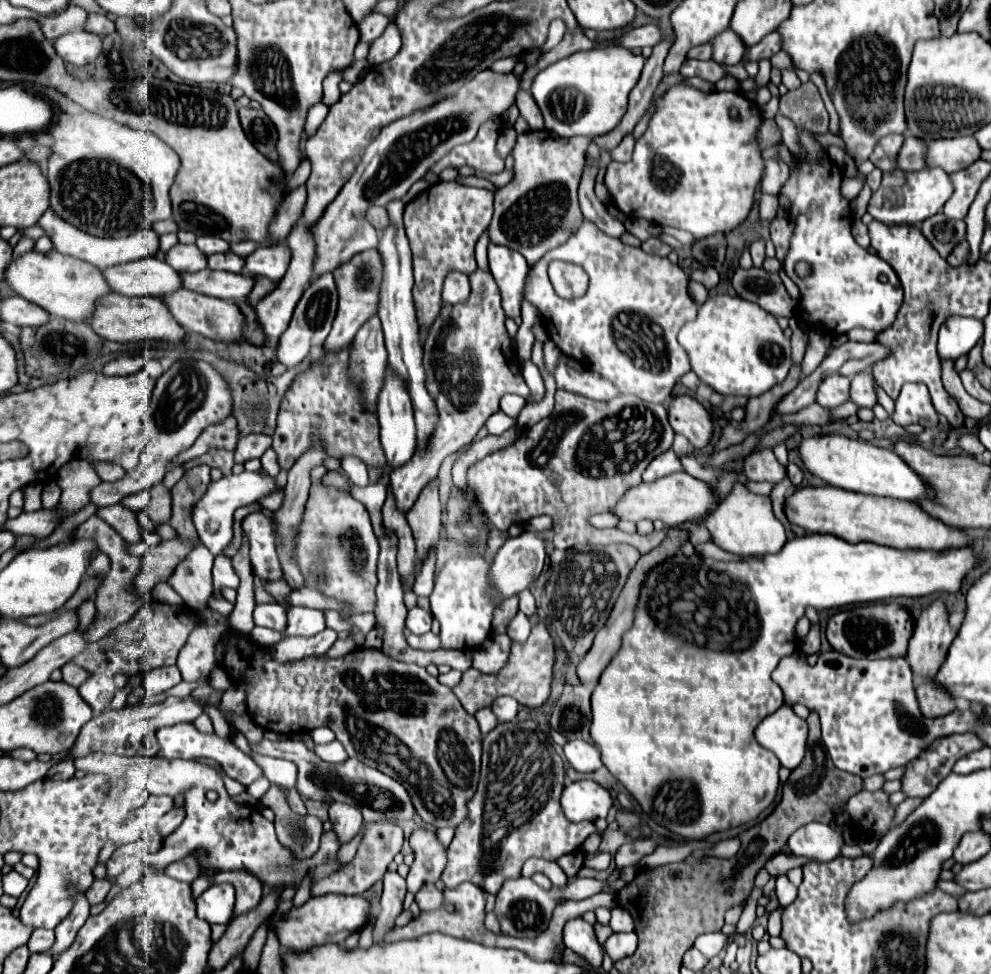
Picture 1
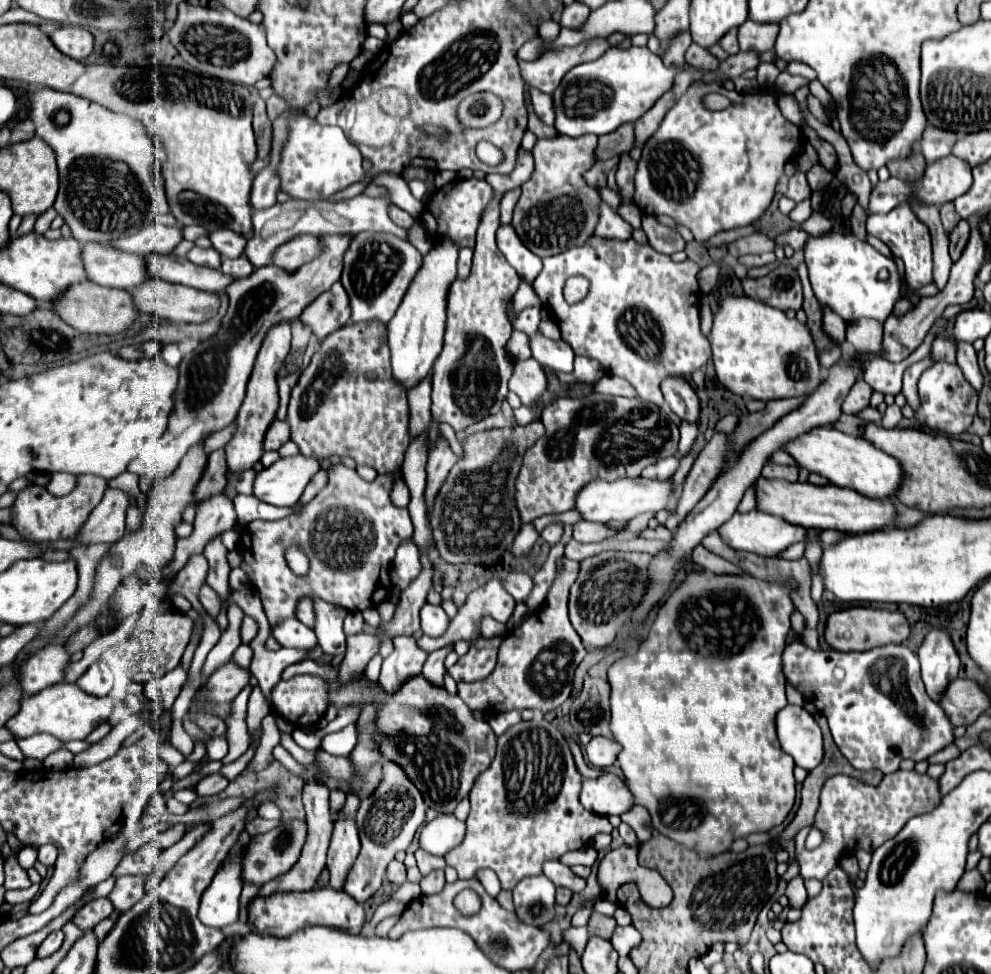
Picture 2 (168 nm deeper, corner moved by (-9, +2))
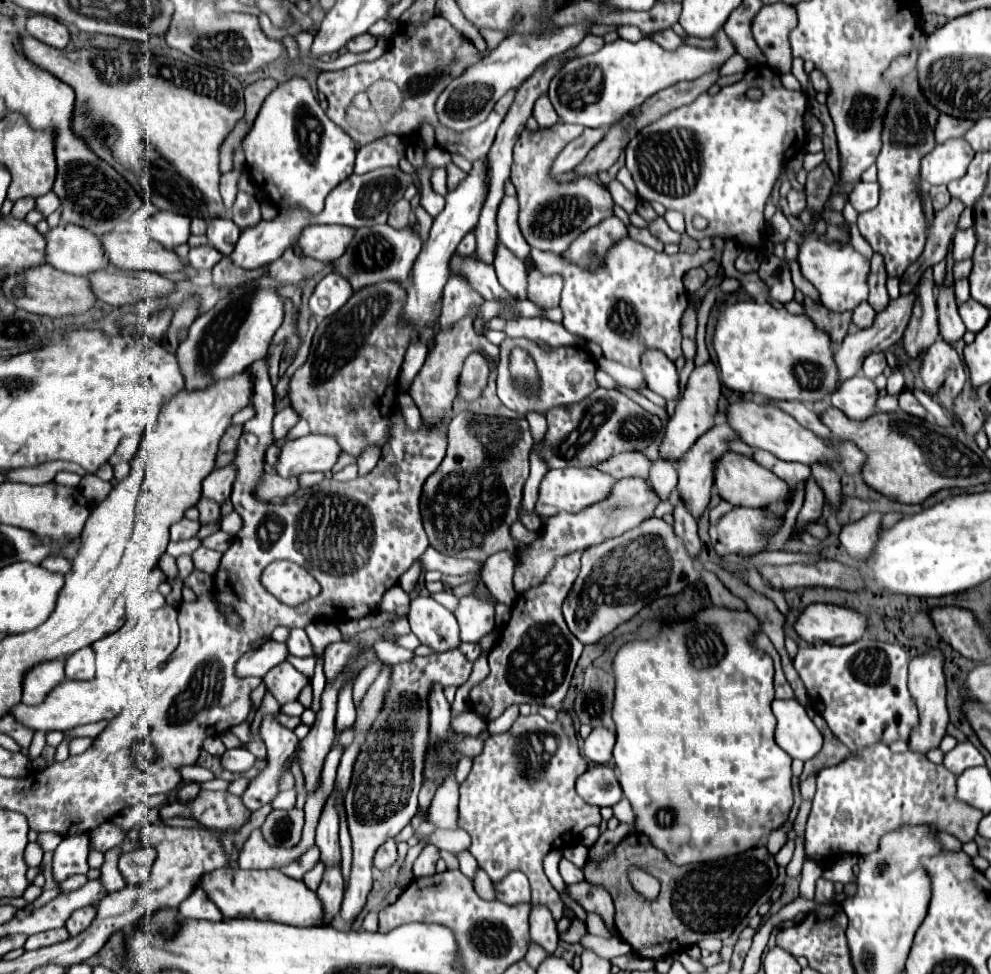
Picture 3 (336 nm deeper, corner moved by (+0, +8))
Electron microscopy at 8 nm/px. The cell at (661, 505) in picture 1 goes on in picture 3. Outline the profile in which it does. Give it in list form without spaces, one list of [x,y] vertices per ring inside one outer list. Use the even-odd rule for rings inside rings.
[[[574,467],[574,469],[564,469],[564,471],[548,471],[544,475],[542,483],[540,483],[538,501],[536,501],[534,511],[542,517],[552,517],[560,511],[568,511],[568,513],[582,511],[584,507],[588,507],[592,503],[598,503],[604,497],[608,497],[614,483],[616,483],[614,477],[610,477],[606,473],[600,473],[600,471],[594,471],[592,467],[586,467],[586,469]]]

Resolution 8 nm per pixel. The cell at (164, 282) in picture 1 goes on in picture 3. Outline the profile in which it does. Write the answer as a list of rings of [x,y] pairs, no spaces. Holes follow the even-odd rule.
[[[60,223],[46,233],[46,263],[72,275],[88,275],[108,265],[100,239],[84,227]]]

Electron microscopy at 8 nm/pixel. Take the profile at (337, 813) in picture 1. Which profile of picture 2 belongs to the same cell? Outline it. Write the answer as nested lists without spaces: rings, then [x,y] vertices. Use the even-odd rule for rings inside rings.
[[[343,817],[335,821],[329,853],[327,853],[327,869],[331,873],[331,887],[341,889],[343,881],[357,859],[361,849],[359,829],[355,817]]]

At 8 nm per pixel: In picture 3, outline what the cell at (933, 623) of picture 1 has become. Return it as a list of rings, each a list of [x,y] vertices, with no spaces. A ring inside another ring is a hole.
[[[932,649],[930,653],[924,653],[920,657],[914,657],[910,661],[910,675],[908,675],[908,689],[910,695],[918,707],[920,723],[912,729],[912,735],[908,739],[908,749],[920,755],[926,755],[932,749],[938,749],[942,737],[946,735],[948,727],[948,709],[946,709],[946,679],[942,671],[942,653],[938,649]]]

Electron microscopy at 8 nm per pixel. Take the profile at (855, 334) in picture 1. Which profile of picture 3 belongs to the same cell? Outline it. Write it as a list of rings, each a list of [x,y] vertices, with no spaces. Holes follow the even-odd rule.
[[[952,199],[948,203],[948,207],[934,213],[934,219],[928,227],[926,247],[924,247],[920,259],[916,263],[912,263],[900,279],[900,293],[902,295],[910,293],[912,287],[916,285],[916,273],[924,273],[928,267],[940,263],[946,257],[952,237],[956,233],[958,217],[962,211],[964,211],[964,203],[960,203],[960,199]]]

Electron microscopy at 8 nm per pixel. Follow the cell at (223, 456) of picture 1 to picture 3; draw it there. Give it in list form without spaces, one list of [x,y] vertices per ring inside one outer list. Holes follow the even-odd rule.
[[[268,473],[262,479],[262,483],[256,487],[256,495],[260,499],[272,499],[272,497],[286,497],[298,491],[298,477],[294,479],[280,479],[280,475]]]

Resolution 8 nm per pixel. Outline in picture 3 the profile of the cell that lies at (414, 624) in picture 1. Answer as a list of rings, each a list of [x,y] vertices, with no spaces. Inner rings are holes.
[[[416,597],[408,609],[408,621],[412,633],[422,645],[428,645],[436,653],[458,649],[460,629],[452,611],[436,603],[432,597]]]

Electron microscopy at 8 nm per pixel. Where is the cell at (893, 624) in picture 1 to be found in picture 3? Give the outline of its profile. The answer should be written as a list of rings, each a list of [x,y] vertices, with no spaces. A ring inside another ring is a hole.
[[[808,605],[796,619],[794,631],[806,643],[822,641],[828,645],[848,645],[866,631],[864,617],[854,609],[836,605]]]

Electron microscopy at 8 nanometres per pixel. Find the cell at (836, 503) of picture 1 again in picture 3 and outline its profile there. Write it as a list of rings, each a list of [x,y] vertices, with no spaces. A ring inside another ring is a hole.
[[[726,451],[722,459],[716,459],[716,475],[714,485],[722,501],[730,503],[732,507],[764,507],[774,501],[786,501],[788,499],[788,485],[782,479],[776,479],[772,471],[766,471],[760,467],[752,457]]]

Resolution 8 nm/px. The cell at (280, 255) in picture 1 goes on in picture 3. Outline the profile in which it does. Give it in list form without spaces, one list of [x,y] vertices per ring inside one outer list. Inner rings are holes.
[[[312,225],[306,227],[300,235],[300,247],[304,255],[330,263],[332,259],[338,259],[338,255],[344,253],[344,247],[348,247],[348,239],[356,229],[352,227],[336,227],[336,225]]]

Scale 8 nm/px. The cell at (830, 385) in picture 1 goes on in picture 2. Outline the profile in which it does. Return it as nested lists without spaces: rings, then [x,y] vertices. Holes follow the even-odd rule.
[[[859,377],[855,381],[855,385],[849,389],[847,397],[843,399],[843,413],[859,413],[861,409],[865,409],[869,405],[869,397],[871,397],[873,389]]]

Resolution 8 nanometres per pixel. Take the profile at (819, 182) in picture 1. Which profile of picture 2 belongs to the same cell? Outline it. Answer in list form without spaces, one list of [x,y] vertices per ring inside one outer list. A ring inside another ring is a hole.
[[[829,231],[821,237],[809,237],[803,251],[805,251],[805,263],[809,269],[809,281],[811,281],[813,293],[821,305],[827,305],[829,309],[833,309],[847,323],[853,323],[859,319],[875,319],[879,323],[885,323],[885,317],[889,317],[889,313],[893,311],[893,305],[901,299],[901,275],[893,259],[881,255],[877,249],[857,239],[853,233],[839,233],[839,231]],[[881,269],[889,271],[891,277],[887,281],[877,279],[877,273]]]

